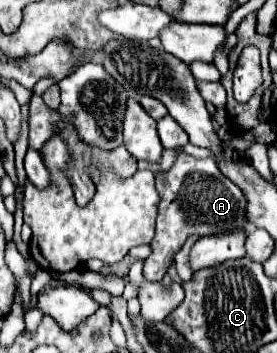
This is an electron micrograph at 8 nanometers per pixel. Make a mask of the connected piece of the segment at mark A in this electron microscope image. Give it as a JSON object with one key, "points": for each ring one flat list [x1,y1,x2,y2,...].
{"points":[[179,153,167,173,155,175,155,185,161,201,157,215,157,233,151,241,151,255,145,259,143,267,143,277,147,281,159,281,167,273,173,255,185,245,191,235,221,235,233,229,245,231,251,227,247,221,247,199,243,191,233,181,225,179,213,157,197,159,187,153]]}

